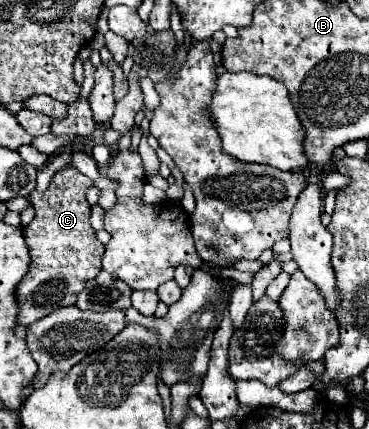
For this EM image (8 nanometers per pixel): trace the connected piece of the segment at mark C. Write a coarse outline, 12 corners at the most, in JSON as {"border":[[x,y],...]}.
{"border":[[66,166],[30,194],[20,324],[76,304],[102,270],[94,182]]}

